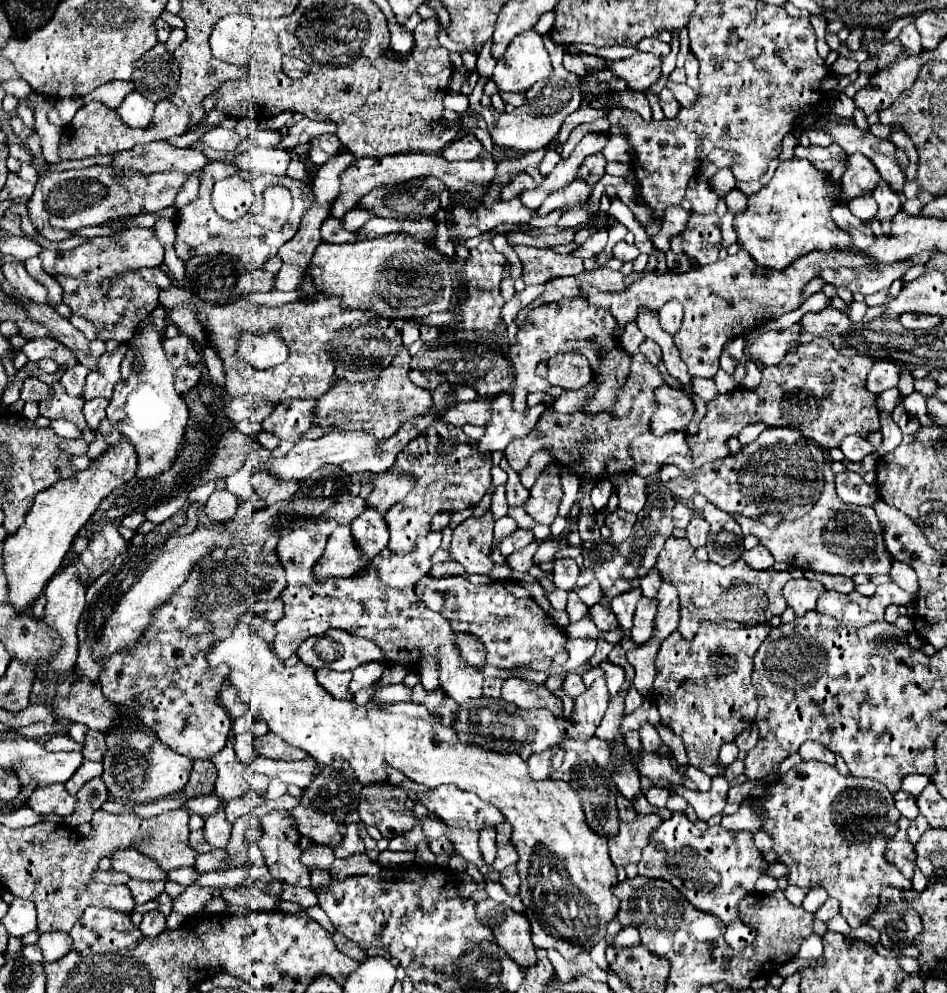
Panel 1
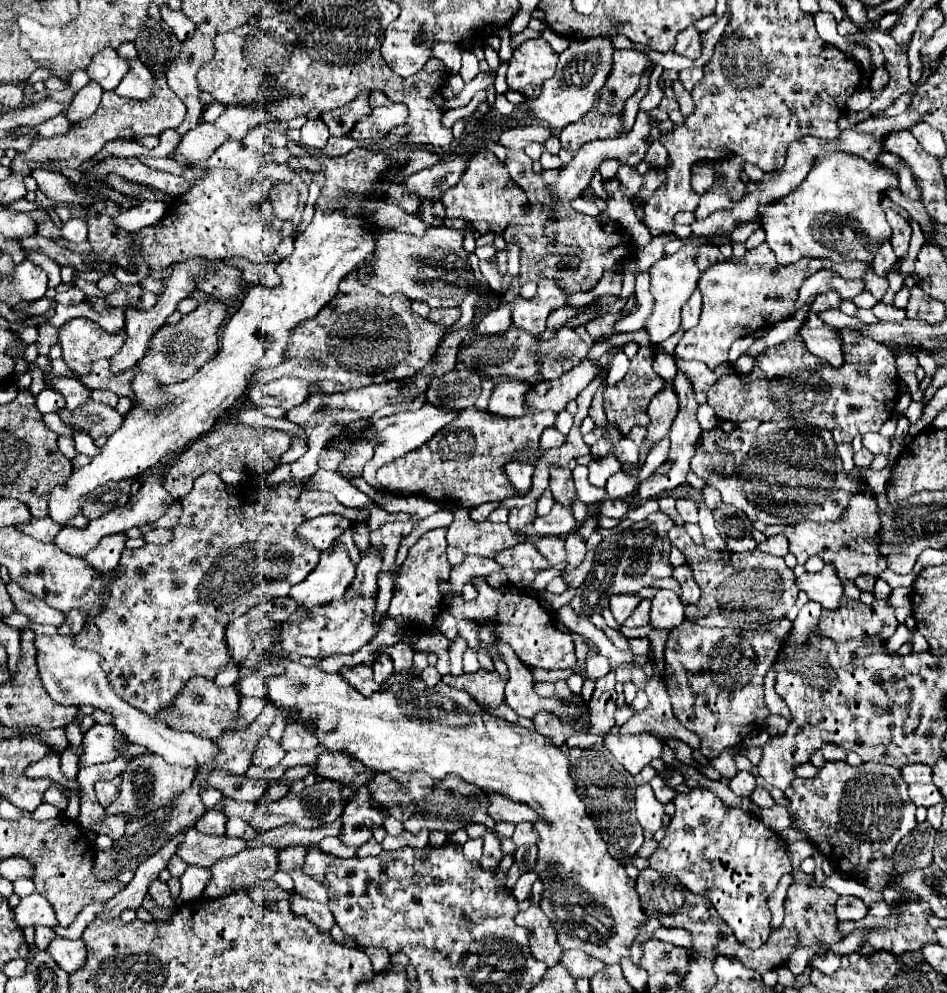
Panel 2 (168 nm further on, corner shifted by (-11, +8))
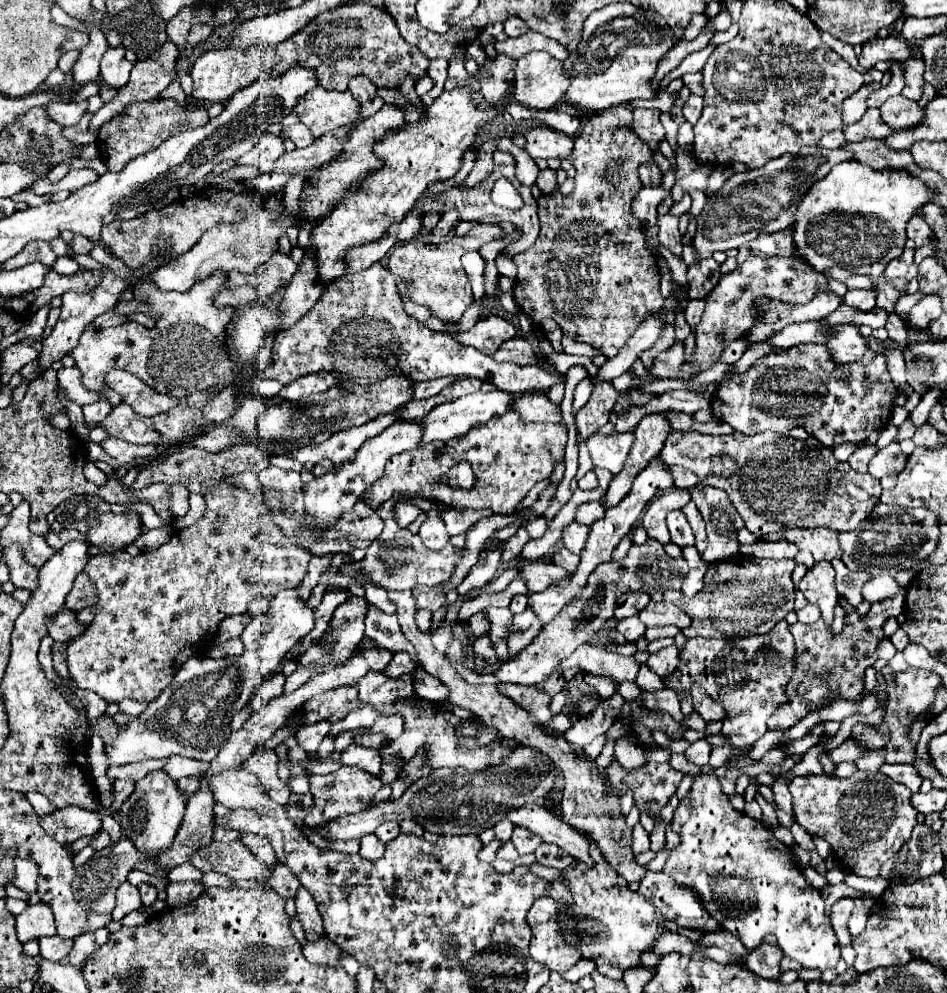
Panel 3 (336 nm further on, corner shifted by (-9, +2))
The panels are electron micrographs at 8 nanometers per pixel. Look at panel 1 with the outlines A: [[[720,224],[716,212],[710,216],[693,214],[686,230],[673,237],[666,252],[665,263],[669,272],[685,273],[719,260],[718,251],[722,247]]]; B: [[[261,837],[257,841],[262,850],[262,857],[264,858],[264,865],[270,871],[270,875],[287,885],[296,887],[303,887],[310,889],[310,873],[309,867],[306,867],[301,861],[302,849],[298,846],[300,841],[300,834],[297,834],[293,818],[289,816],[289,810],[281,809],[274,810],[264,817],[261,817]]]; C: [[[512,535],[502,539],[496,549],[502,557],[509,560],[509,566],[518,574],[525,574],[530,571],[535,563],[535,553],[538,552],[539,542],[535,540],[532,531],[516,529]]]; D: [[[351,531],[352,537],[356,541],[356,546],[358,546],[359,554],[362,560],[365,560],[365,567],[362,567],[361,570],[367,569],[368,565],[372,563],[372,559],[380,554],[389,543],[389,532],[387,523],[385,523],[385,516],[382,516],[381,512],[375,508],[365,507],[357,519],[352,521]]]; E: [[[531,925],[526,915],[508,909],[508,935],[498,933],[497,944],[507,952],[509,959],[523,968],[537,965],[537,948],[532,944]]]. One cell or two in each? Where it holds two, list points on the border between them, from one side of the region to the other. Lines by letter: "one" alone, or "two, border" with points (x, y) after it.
A: one
B: one
C: two, border (534, 541), (521, 549), (515, 550), (508, 558)
D: one
E: one

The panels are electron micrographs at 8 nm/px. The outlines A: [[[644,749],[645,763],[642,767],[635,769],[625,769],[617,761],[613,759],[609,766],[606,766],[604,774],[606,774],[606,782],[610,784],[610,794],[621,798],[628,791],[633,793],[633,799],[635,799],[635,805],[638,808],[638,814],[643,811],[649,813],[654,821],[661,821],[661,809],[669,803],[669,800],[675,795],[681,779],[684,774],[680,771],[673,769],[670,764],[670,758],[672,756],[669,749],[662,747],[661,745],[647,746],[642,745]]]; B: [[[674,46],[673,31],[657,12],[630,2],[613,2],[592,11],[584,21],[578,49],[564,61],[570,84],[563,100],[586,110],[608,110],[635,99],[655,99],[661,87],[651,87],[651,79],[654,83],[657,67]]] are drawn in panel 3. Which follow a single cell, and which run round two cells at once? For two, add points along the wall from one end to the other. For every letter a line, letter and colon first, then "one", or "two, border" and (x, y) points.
A: one
B: one

